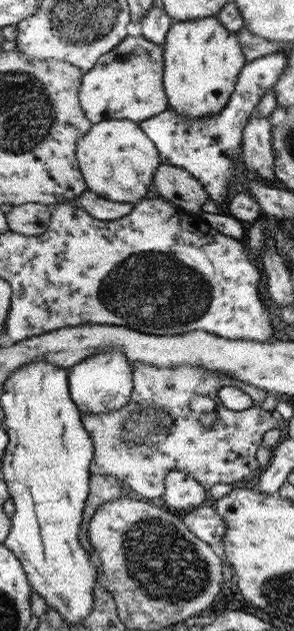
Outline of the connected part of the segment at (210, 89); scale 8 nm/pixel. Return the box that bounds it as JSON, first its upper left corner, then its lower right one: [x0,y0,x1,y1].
[163,16,246,119]

